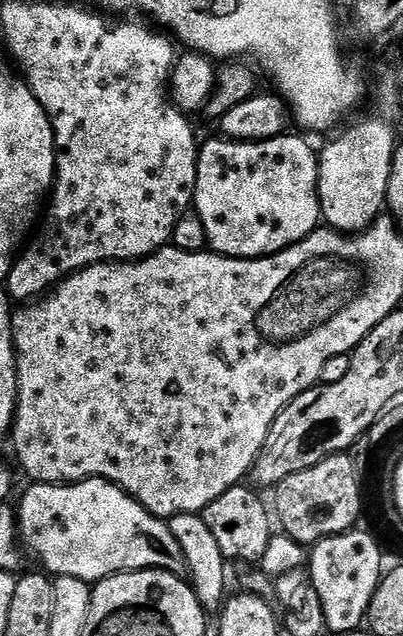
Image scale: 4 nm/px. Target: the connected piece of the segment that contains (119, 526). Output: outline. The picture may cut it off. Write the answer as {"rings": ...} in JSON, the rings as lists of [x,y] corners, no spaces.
{"rings":[[[85,479],[79,483],[29,484],[30,488],[16,503],[18,533],[25,550],[30,551],[43,563],[51,576],[80,577],[80,581],[91,585],[110,575],[121,575],[124,571],[170,571],[174,575],[187,574],[184,549],[172,537],[169,522],[158,519],[148,509],[141,507],[127,491],[109,483],[106,479]]]}

